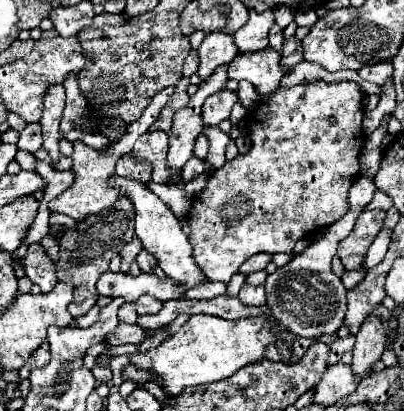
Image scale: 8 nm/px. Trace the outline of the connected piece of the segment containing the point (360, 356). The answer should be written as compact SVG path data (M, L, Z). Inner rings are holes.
M371 316L367 318L367 322L363 322L359 334L355 336L355 348L353 348L353 374L359 378L369 376L373 370L373 364L377 364L381 360L381 354L385 350L385 332L381 326L379 316Z

